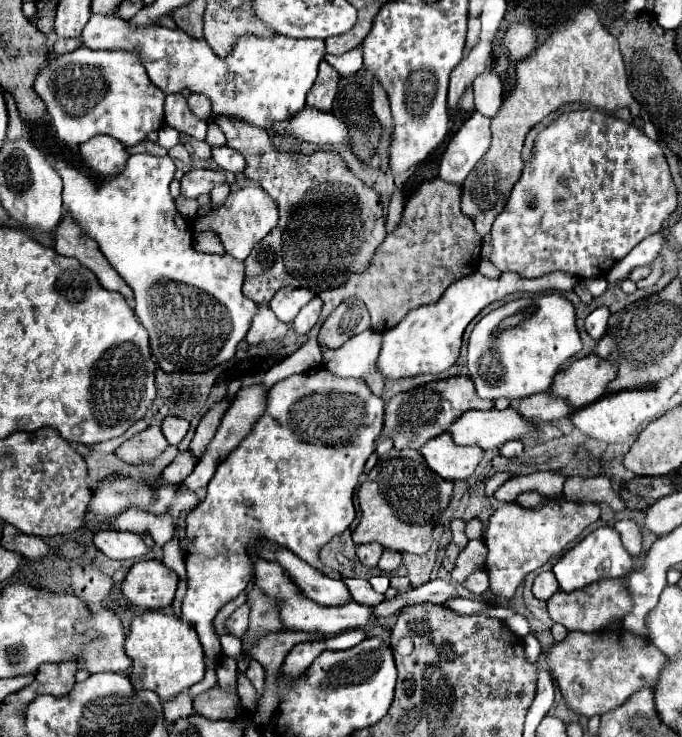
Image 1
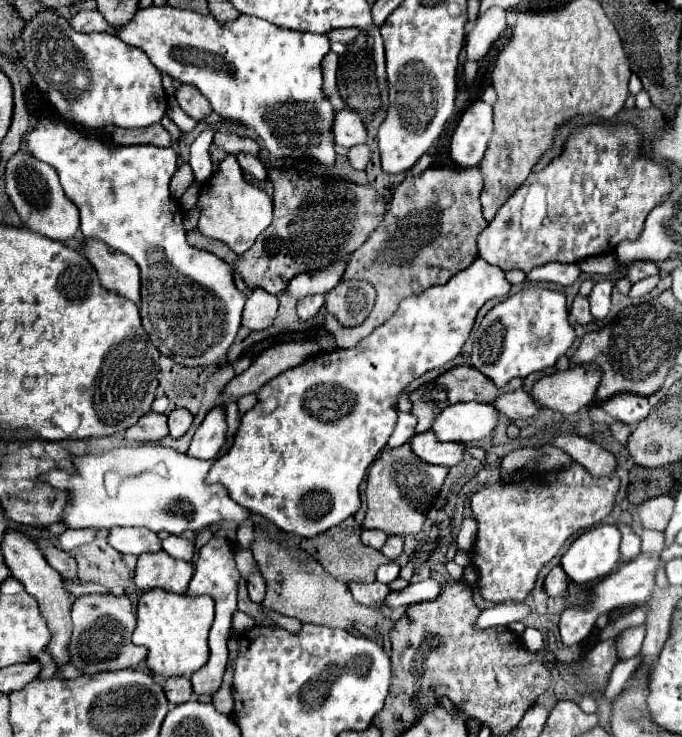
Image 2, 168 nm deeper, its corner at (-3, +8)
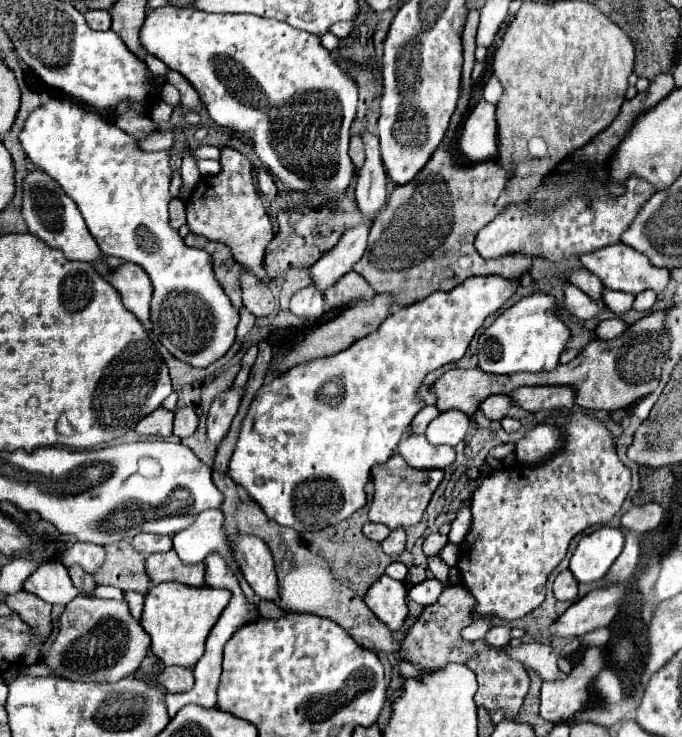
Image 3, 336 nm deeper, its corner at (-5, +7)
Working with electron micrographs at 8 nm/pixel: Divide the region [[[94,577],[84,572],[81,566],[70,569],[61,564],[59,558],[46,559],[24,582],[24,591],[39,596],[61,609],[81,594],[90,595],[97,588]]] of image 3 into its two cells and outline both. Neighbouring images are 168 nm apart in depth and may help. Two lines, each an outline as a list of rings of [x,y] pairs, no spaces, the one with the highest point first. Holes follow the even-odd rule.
[[[59,558],[42,561],[37,570],[25,580],[23,588],[51,603],[55,609],[57,606],[58,609],[64,608],[73,598],[81,595],[75,589],[68,568],[61,564]]]
[[[76,565],[70,567],[68,571],[75,589],[80,591],[81,594],[90,595],[94,592],[95,588],[97,588],[98,584],[95,582],[94,577],[91,574],[84,572],[81,569],[81,566]]]

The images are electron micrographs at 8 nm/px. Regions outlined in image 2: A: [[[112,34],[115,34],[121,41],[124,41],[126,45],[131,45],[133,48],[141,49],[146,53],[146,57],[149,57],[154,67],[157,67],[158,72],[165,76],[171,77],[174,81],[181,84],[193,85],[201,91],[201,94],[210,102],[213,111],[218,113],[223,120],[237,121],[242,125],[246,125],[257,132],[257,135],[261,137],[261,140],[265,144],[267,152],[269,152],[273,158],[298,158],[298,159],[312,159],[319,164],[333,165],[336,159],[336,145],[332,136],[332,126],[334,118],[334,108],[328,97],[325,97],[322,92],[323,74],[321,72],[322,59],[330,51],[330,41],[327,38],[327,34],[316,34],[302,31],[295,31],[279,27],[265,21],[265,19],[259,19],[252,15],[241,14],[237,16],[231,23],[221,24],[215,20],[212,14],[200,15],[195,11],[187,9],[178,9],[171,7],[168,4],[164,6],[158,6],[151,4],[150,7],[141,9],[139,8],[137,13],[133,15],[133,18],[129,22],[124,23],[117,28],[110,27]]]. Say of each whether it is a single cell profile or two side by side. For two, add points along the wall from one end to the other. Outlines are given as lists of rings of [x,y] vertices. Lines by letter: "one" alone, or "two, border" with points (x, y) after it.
A: one

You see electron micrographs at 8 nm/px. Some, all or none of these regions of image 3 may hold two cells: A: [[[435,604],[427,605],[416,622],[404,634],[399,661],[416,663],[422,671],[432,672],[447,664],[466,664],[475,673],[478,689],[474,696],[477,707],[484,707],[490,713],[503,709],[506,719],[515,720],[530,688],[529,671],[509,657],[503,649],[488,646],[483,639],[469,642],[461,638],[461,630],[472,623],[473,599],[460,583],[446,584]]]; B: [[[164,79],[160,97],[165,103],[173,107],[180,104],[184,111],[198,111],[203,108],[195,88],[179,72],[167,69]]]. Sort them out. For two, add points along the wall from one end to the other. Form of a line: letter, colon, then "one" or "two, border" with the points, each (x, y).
A: one
B: two, border (165, 82), (168, 81), (178, 91), (180, 103)

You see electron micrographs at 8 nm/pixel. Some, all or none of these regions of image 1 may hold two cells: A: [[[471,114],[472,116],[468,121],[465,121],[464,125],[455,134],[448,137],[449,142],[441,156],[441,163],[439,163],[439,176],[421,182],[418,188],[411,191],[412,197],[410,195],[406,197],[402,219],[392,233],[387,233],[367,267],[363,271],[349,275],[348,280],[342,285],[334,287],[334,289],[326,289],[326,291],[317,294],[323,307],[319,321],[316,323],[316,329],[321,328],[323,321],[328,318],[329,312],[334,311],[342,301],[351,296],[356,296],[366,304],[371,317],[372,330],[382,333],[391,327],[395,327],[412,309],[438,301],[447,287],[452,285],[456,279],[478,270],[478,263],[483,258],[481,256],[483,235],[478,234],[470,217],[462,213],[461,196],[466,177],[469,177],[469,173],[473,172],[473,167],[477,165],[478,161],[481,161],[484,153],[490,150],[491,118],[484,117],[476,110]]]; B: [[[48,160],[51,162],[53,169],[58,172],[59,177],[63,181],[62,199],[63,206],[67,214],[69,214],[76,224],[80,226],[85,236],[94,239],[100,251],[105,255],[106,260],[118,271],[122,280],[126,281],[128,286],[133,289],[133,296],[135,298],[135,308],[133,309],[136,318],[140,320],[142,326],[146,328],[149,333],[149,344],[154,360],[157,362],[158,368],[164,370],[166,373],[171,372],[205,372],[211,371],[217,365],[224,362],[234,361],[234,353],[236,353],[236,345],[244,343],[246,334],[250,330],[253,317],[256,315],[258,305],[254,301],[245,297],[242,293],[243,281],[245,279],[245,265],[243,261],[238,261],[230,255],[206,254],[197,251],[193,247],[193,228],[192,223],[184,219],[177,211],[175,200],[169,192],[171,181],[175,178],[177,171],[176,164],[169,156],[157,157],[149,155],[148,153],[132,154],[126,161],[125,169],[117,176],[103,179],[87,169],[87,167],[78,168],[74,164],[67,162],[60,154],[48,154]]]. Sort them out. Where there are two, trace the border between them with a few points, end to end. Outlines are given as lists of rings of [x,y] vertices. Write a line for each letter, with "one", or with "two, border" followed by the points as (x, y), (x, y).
A: two, border (438, 176), (450, 183), (462, 186)
B: one

